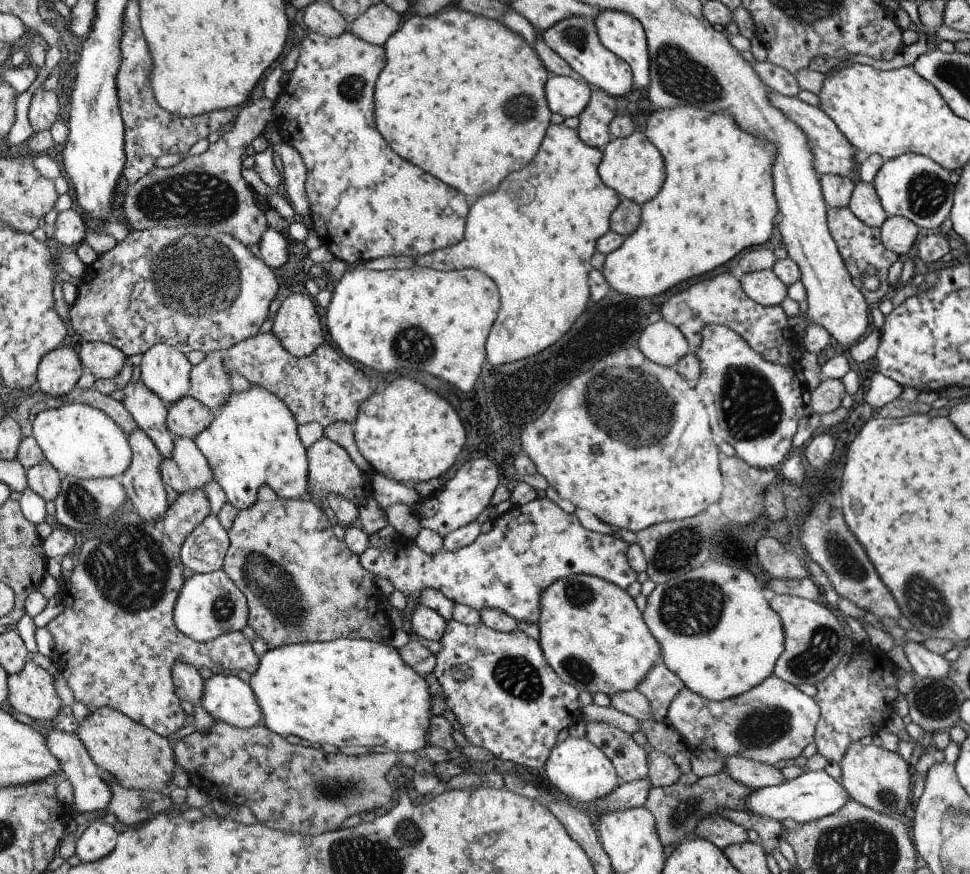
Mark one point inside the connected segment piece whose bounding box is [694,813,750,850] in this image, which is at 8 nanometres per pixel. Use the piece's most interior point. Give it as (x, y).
(722, 832)

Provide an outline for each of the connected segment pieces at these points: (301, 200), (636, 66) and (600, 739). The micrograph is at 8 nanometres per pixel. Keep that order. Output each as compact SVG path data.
M288 143L272 145L273 152L277 152L283 162L283 188L282 193L288 198L295 214L306 216L311 214L311 208L305 191L307 168L301 154Z
M604 9L593 23L601 43L630 65L634 88L646 88L650 63L647 36L640 21L627 12Z
M586 723L586 737L597 746L615 766L620 782L629 783L647 778L649 771L648 757L641 745L636 744L631 734L606 723Z

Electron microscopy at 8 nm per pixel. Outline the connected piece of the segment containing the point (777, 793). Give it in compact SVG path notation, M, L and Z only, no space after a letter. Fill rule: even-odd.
M809 771L779 785L752 789L751 793L743 798L743 808L758 817L779 821L790 819L797 823L805 823L835 813L848 799L850 795L846 796L840 783L830 777L826 771Z

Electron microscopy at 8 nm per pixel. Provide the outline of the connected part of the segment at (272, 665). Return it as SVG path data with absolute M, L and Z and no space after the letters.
M342 637L333 641L294 643L273 649L268 649L259 659L259 668L250 676L248 684L255 691L256 698L259 701L260 710L263 711L262 724L268 727L268 730L286 737L298 736L302 740L308 740L310 744L332 744L332 746L356 746L370 747L385 746L390 752L395 753L415 753L427 744L427 726L430 717L434 715L431 712L431 696L428 683L425 677L421 677L414 669L411 669L402 659L400 653L388 643L377 643L367 641L366 639L351 639Z

